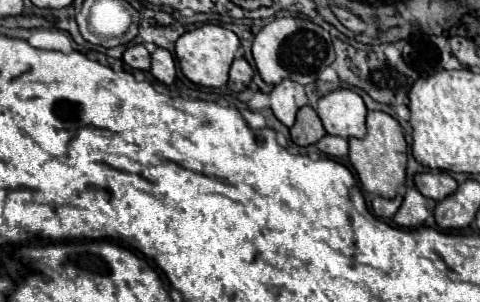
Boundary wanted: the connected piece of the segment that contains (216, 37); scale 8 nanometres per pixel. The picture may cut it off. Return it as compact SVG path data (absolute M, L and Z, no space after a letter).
M203 24L197 30L185 32L175 46L175 56L179 60L181 72L197 86L205 88L219 88L227 82L227 74L231 68L231 62L235 58L235 52L240 46L240 39L227 28L219 24Z

